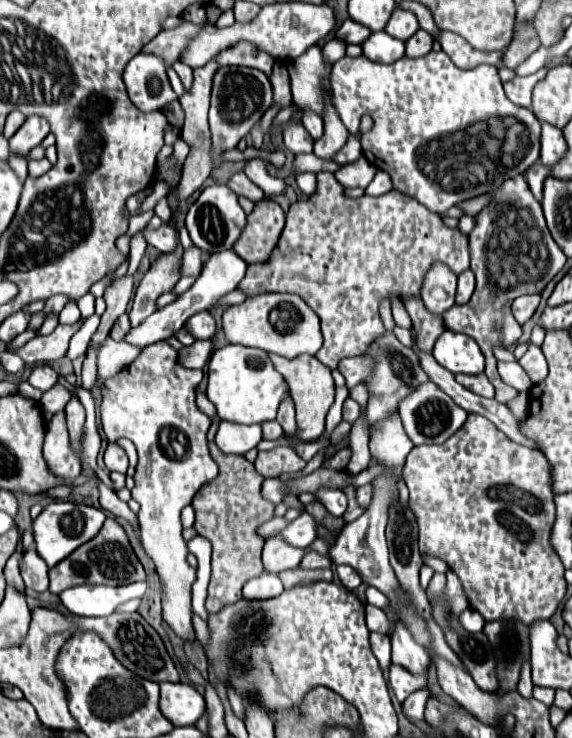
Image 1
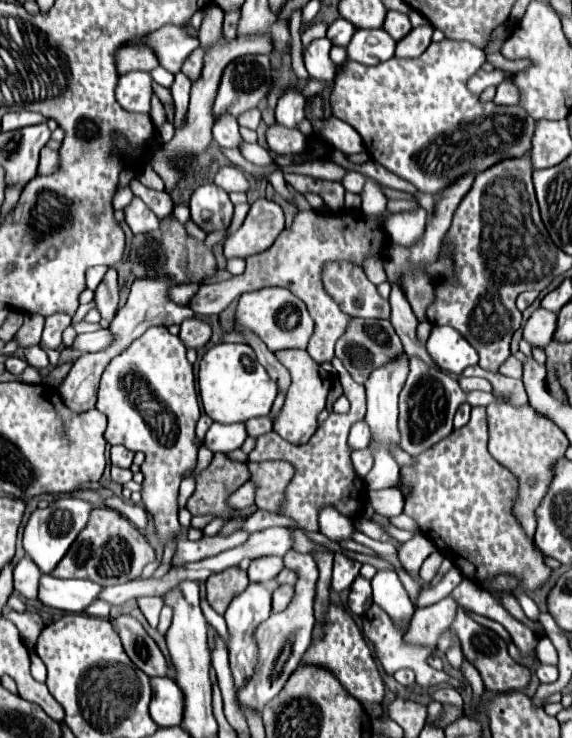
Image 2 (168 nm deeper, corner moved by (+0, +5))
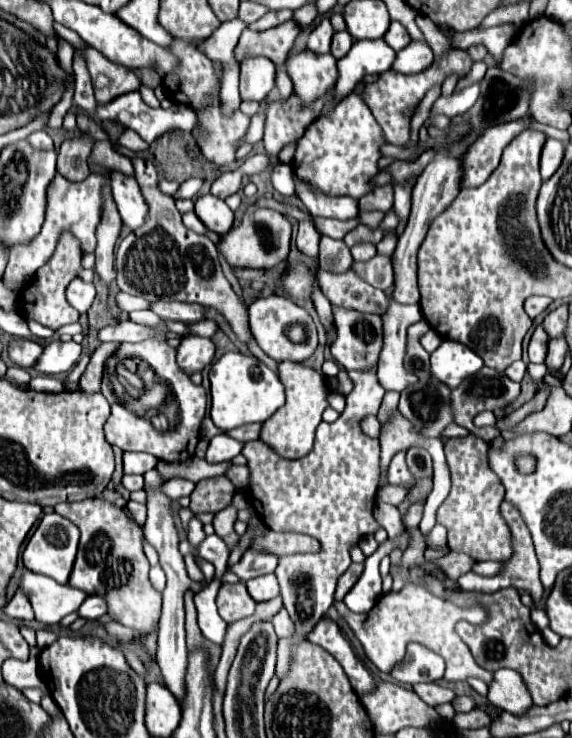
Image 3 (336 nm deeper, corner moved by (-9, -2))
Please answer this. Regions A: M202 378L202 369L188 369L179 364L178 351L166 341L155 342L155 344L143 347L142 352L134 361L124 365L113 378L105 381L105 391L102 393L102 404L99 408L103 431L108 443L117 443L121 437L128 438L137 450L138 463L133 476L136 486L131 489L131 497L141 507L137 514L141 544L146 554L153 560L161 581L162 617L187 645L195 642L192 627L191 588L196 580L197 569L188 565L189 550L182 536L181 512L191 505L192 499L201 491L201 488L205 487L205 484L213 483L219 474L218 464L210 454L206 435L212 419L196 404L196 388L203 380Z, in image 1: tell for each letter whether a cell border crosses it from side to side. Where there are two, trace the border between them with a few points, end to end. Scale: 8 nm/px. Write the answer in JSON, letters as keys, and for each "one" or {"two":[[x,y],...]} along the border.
{"A":"one"}

